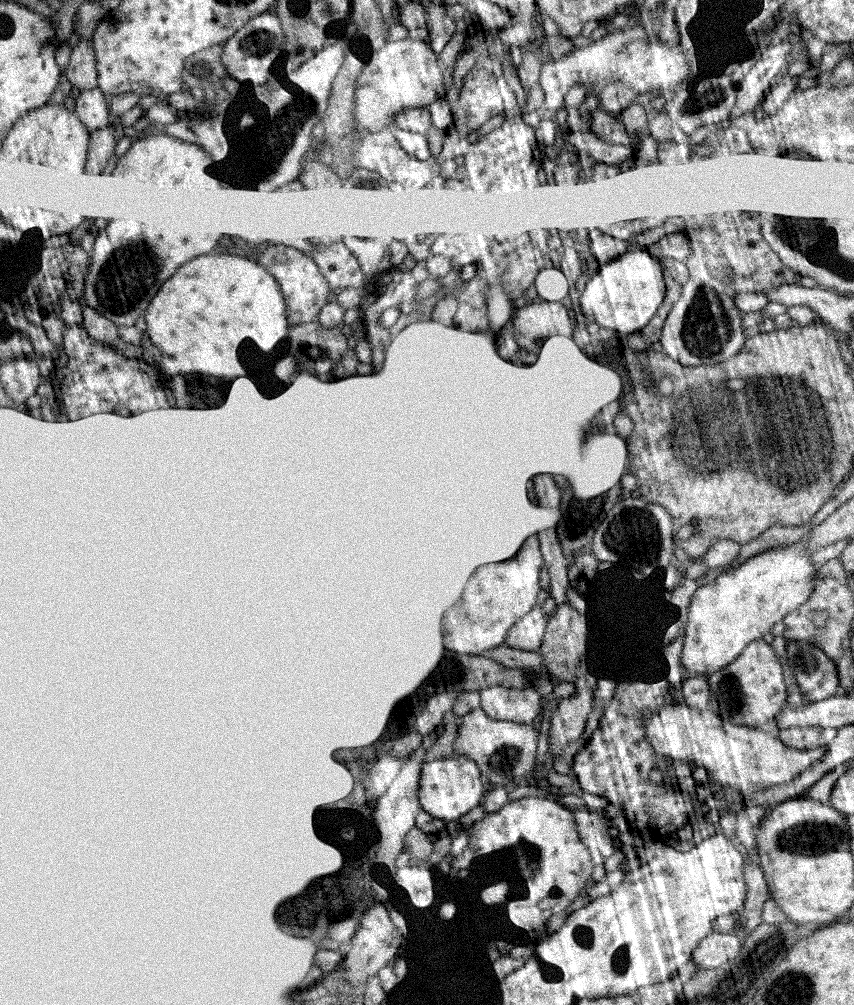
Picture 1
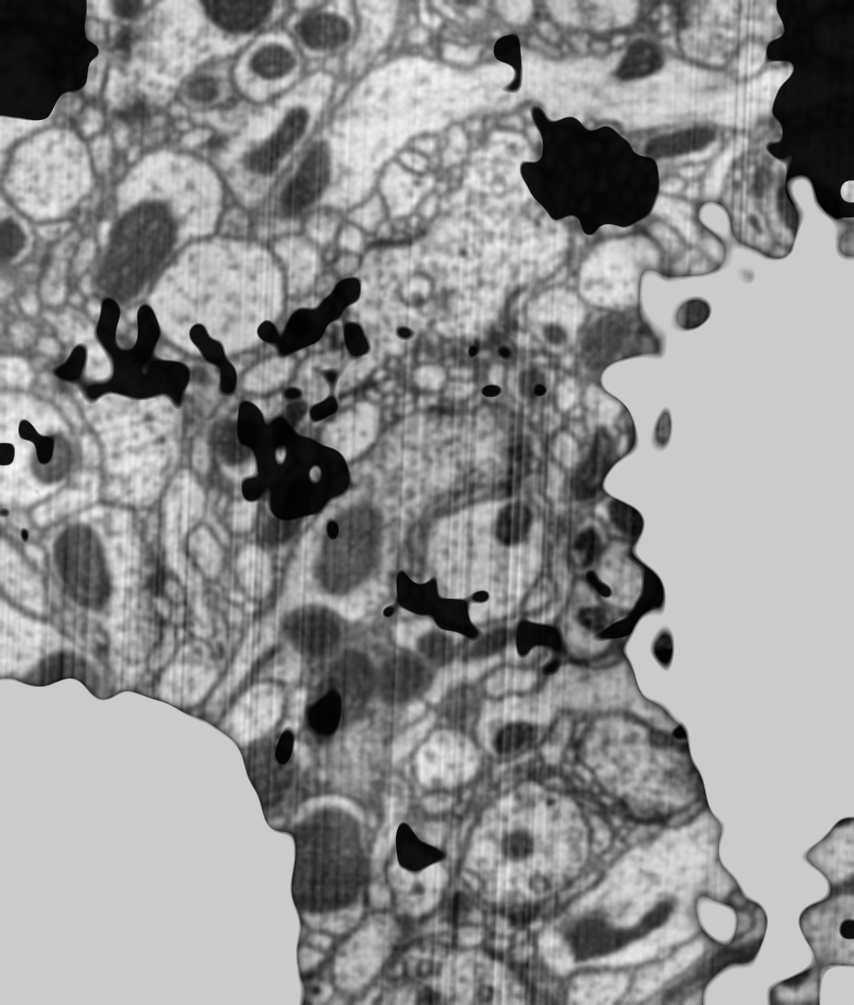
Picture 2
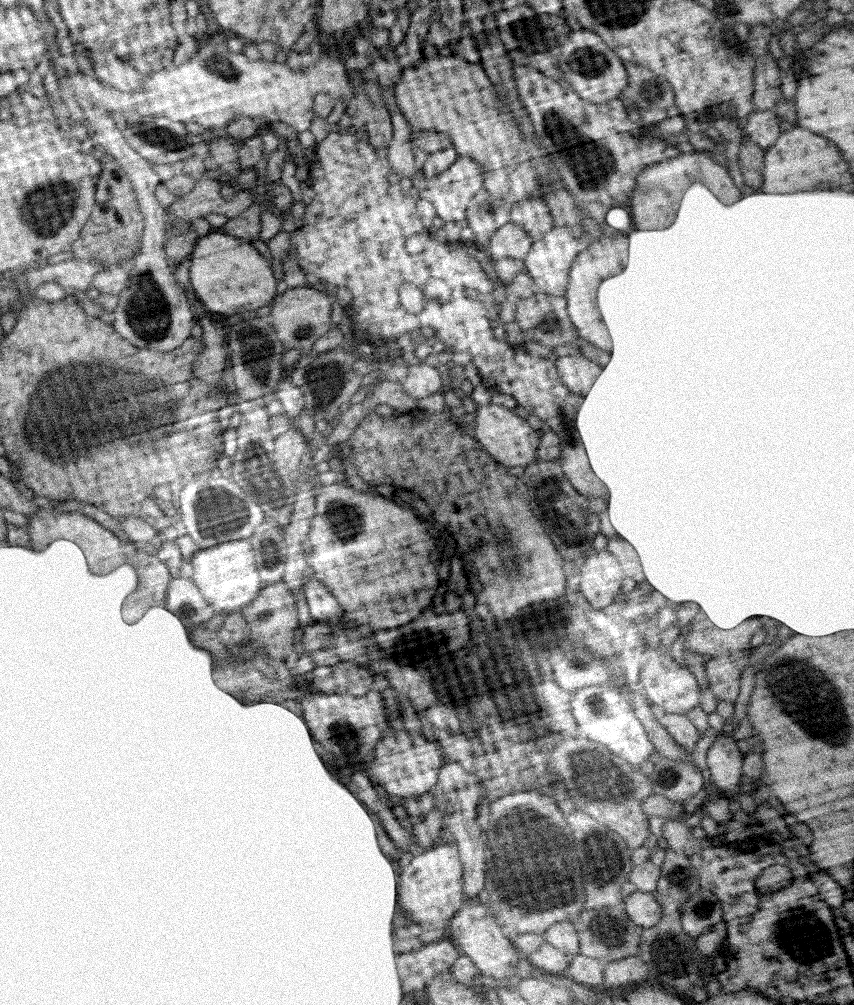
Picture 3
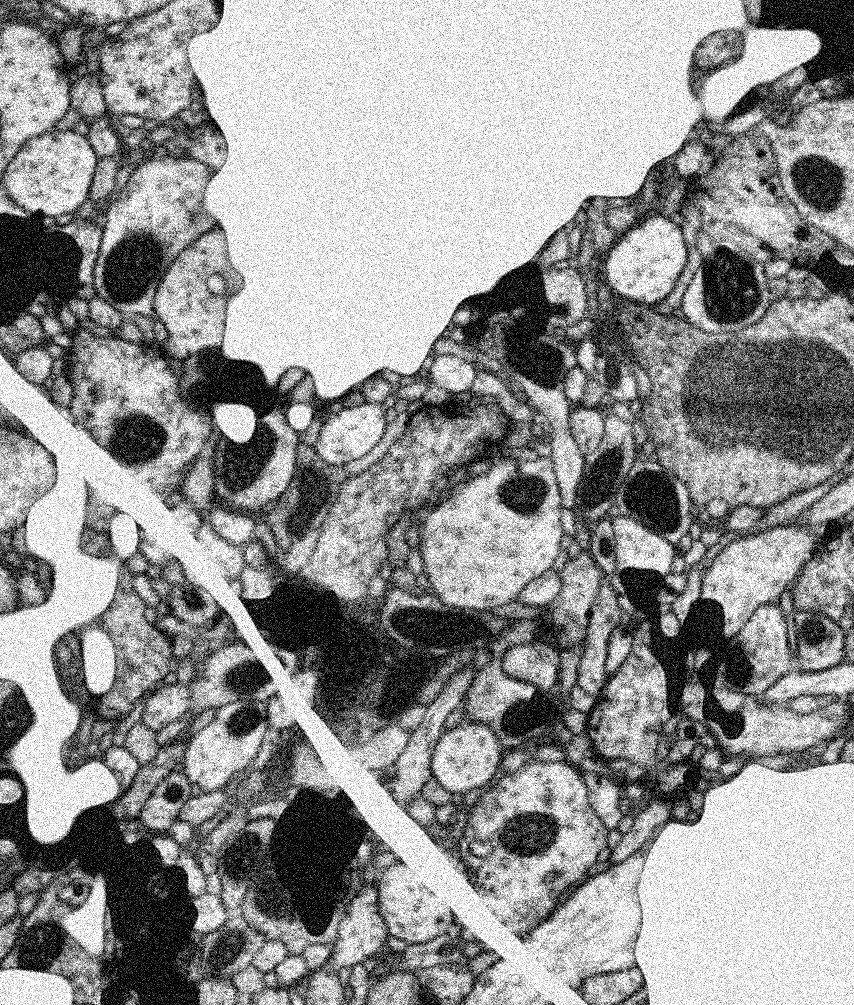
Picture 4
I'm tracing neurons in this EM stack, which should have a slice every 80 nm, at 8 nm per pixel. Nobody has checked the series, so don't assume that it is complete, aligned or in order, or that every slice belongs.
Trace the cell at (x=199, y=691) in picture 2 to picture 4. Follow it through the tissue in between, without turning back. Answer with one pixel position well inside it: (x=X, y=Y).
(x=169, y=702)

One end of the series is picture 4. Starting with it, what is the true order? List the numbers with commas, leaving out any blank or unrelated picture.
4, 1, 3, 2

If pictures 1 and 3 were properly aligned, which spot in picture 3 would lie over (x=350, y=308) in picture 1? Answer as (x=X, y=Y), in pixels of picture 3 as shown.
(x=503, y=281)

